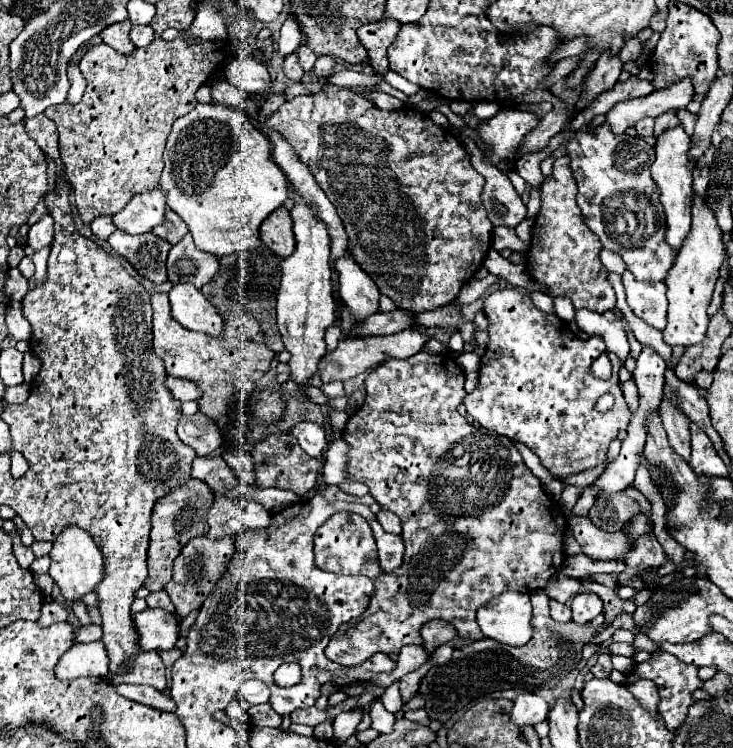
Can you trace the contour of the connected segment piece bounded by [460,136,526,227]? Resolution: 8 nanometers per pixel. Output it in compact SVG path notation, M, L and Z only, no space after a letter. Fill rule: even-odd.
M461 136L460 141L466 151L472 153L474 169L486 179L482 191L482 205L488 211L488 219L492 221L492 225L516 227L526 217L526 205L522 203L514 185L498 167L487 162L474 140Z

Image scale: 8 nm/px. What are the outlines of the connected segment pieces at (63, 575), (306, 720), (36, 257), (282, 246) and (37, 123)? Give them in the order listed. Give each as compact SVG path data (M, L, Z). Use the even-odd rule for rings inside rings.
M68 527L54 539L54 547L50 551L50 577L60 587L60 593L68 605L82 601L86 593L96 591L98 583L102 583L104 577L104 559L98 551L98 547L92 543L92 537L82 531L80 527Z
M308 707L308 709L296 709L290 713L292 717L292 723L302 723L302 725L320 725L328 719L328 713L326 711L320 711L316 707Z
M42 247L42 249L38 249L38 251L32 255L32 261L34 261L34 265L36 265L36 273L34 273L34 281L36 281L36 283L42 283L44 275L46 275L48 251L50 251L50 247Z
M278 207L262 221L260 239L268 249L272 249L280 257L288 257L296 249L292 233L292 217L286 207Z
M36 115L36 117L24 117L24 127L30 139L38 143L42 153L50 159L58 157L58 131L56 125L46 117L46 115Z

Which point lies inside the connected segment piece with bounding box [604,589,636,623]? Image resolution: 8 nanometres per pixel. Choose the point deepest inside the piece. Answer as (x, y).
(613, 605)

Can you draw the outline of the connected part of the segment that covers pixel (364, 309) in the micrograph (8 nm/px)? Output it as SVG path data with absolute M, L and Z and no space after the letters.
M352 257L338 259L334 263L338 271L338 283L340 283L340 297L348 309L348 313L356 319L356 323L366 321L370 315L378 313L378 301L380 291L376 283L354 263Z

